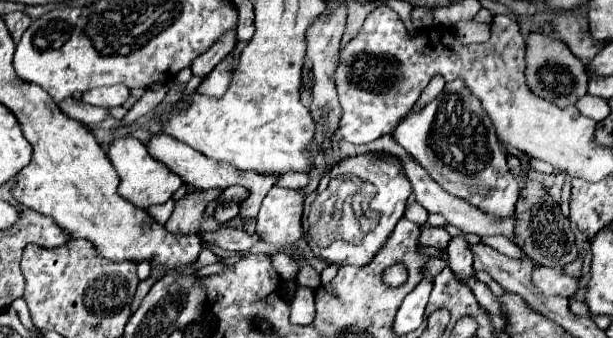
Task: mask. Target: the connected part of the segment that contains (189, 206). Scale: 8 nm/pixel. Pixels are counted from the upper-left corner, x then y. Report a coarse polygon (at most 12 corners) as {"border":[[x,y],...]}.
{"border":[[215,191],[187,193],[175,203],[165,227],[181,235],[217,229],[213,215],[205,217]]}

